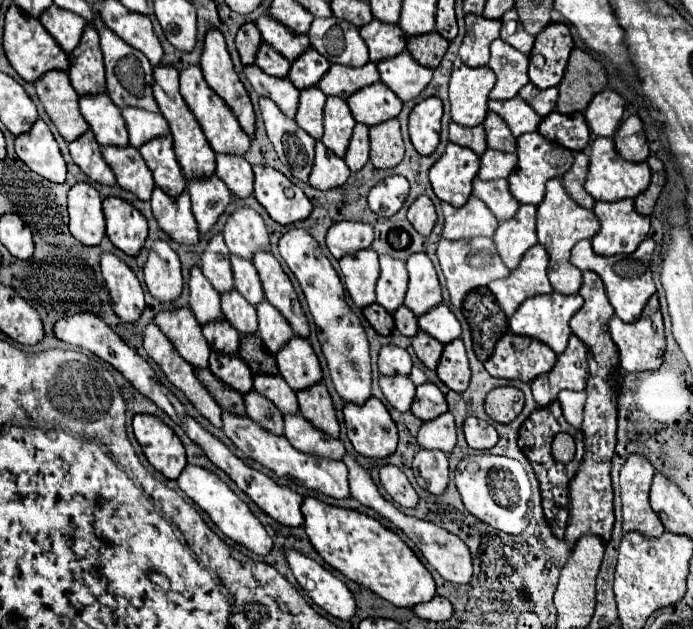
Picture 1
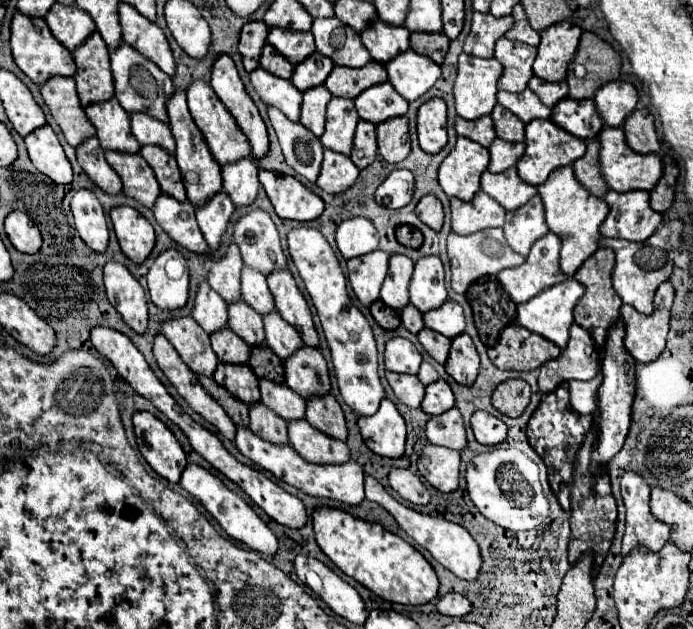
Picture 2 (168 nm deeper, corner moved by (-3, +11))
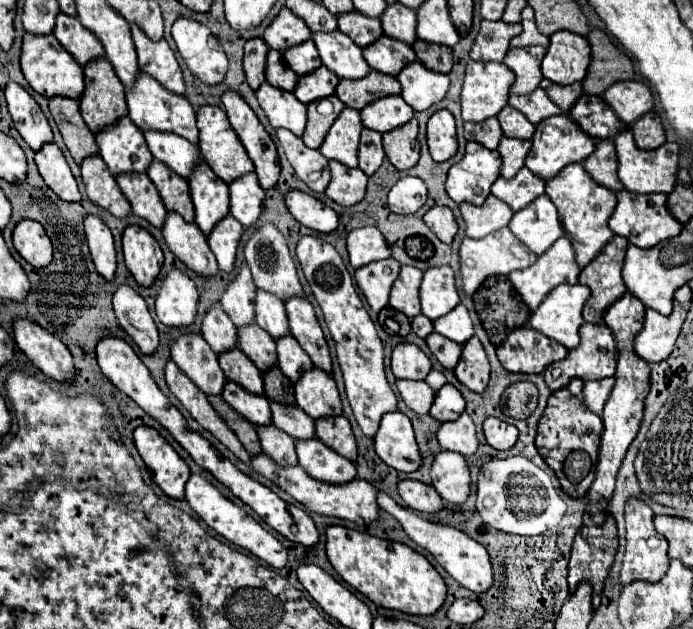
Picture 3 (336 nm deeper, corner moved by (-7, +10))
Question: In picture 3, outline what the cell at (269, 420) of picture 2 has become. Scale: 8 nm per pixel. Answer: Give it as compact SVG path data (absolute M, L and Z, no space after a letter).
M258 426L256 428L264 454L268 454L280 466L296 466L296 450L294 442L288 434L278 430L276 426Z

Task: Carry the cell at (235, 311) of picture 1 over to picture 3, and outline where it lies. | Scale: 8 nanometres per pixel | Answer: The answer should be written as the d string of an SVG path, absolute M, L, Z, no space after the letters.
M256 324L238 330L238 348L256 364L260 372L276 366L276 342Z

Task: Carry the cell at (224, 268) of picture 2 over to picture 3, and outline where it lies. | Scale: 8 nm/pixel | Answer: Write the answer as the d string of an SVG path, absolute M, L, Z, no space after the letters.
M244 264L236 280L228 284L220 300L224 312L230 316L236 328L254 324L254 298L256 298L256 286L248 266Z

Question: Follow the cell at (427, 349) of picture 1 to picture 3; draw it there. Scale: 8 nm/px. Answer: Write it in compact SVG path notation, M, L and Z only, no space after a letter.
M432 332L432 334L426 338L426 344L428 344L430 352L438 358L438 362L440 362L444 368L448 368L448 370L456 368L456 364L458 364L458 360L460 360L460 354L462 354L462 346L460 346L460 344L452 342L452 340L444 338L442 334L436 334L436 332Z

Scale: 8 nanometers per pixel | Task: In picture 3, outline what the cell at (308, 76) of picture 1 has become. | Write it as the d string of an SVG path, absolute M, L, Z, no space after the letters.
M320 66L312 74L306 74L306 76L302 76L298 80L294 96L302 104L310 104L310 102L316 102L316 100L332 96L336 86L338 86L338 82L340 80L336 78L336 74L332 74L326 66Z

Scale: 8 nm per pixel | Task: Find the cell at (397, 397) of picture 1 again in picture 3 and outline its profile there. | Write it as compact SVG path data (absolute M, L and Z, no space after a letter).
M398 380L396 382L398 392L406 406L414 410L416 414L428 414L432 402L434 402L434 390L426 382L416 380Z

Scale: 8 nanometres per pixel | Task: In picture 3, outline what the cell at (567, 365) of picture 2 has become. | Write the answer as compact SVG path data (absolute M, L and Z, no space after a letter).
M586 322L580 328L580 346L568 352L568 356L558 362L562 368L560 378L546 378L550 390L564 388L572 378L580 380L602 380L614 376L616 370L616 344L612 330L604 324Z

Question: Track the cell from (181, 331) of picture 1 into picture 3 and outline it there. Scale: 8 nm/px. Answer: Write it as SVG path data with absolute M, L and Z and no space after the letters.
M184 334L180 336L174 344L172 344L172 360L176 362L176 366L206 394L222 394L224 388L224 374L218 366L218 356L212 354L212 348L208 346L208 342L200 336L200 334Z

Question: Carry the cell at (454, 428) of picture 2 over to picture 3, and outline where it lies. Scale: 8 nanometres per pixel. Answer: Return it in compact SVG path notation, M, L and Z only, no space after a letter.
M466 412L456 422L444 422L436 436L438 436L440 446L450 452L458 452L462 456L472 456L478 450L476 426Z

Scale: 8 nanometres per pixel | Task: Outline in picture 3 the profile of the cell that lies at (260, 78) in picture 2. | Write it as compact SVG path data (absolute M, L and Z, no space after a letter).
M264 82L256 92L258 104L270 120L272 128L286 128L296 136L304 134L306 128L306 106L300 104L292 92L280 90Z

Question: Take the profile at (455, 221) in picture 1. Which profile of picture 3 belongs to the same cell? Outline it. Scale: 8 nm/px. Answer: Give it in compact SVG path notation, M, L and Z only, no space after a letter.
M492 194L486 198L482 206L460 204L460 212L466 222L466 236L470 238L484 238L490 232L508 226L508 222L514 216L512 208Z

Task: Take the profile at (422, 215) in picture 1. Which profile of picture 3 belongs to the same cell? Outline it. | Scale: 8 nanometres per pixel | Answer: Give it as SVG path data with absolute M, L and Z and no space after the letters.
M434 206L424 214L424 222L426 226L430 226L430 230L444 242L444 244L452 244L456 232L458 232L458 224L456 218L452 214L450 208L446 206Z

